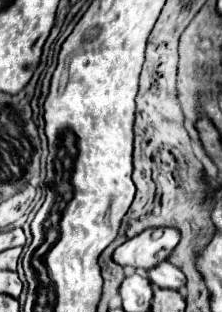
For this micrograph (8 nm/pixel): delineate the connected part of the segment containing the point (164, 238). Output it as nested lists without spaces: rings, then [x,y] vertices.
[[[148,228],[118,246],[112,254],[112,260],[120,266],[150,270],[164,262],[178,242],[180,232],[176,228]]]

